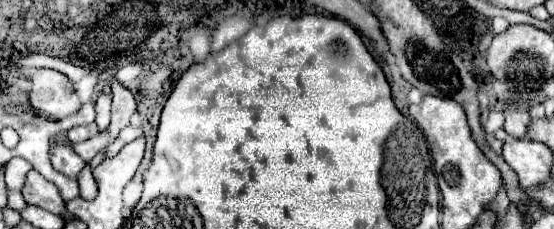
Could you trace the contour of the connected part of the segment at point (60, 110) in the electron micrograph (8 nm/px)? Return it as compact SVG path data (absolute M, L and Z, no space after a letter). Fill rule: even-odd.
M42 69L32 77L32 93L30 103L34 109L48 113L54 119L64 119L74 115L82 103L72 87L72 81L52 69Z

